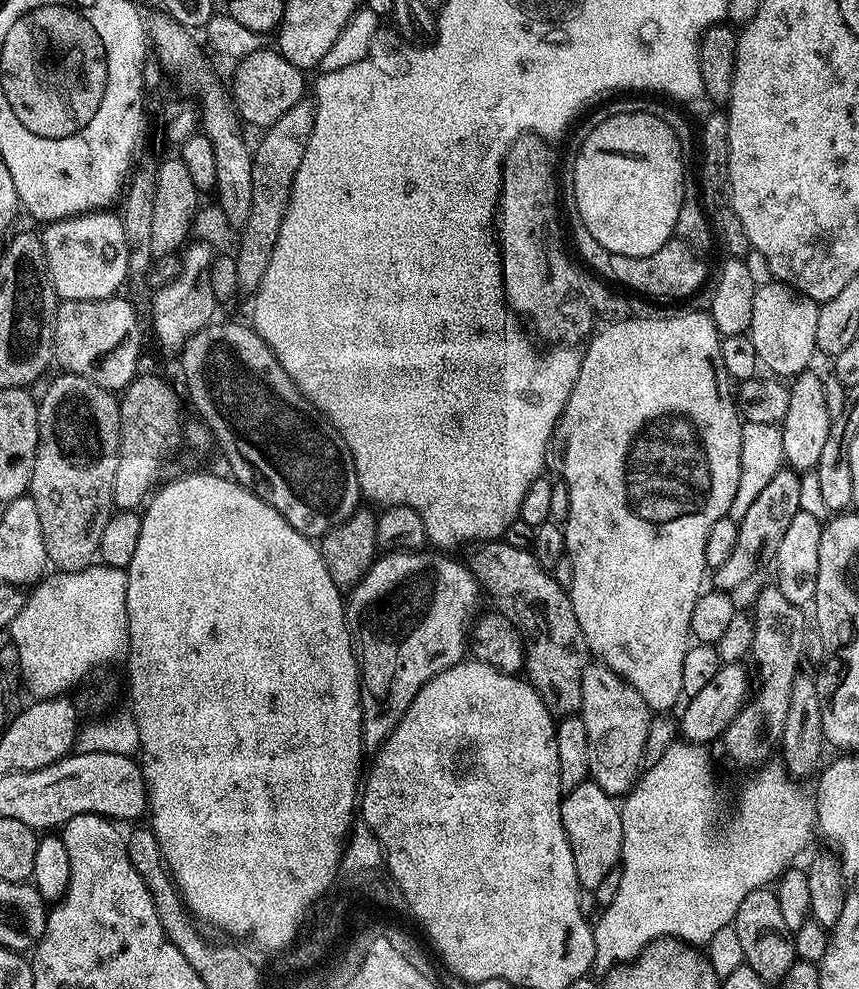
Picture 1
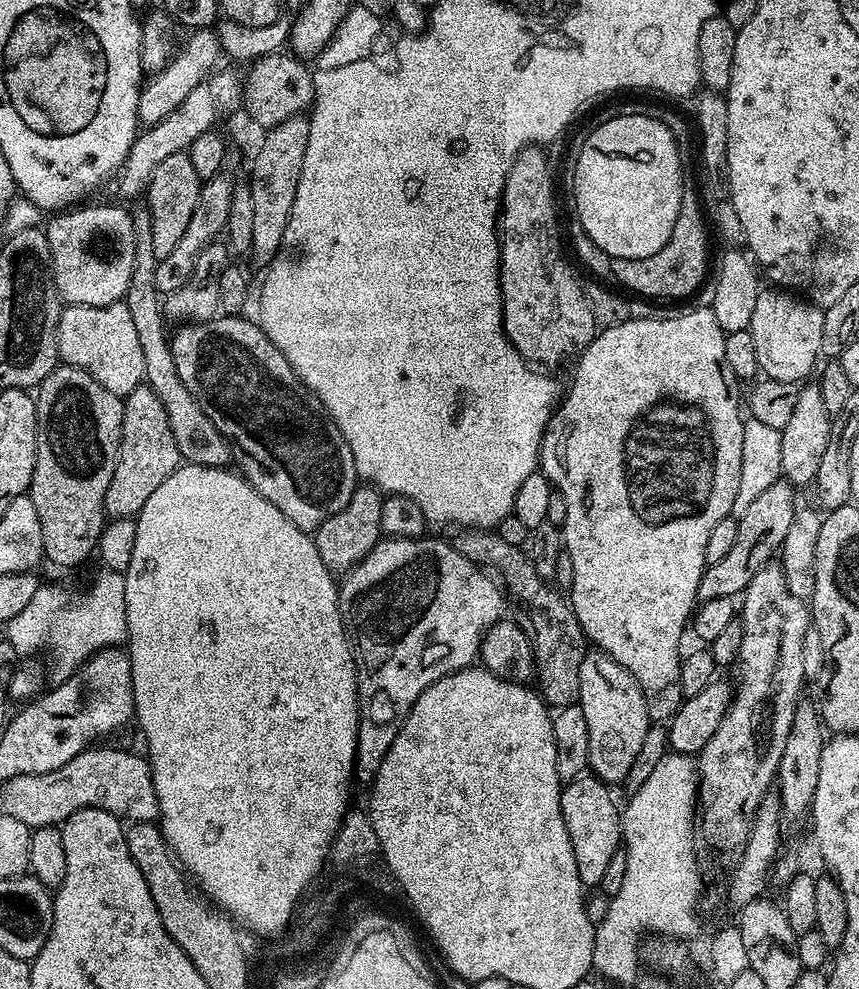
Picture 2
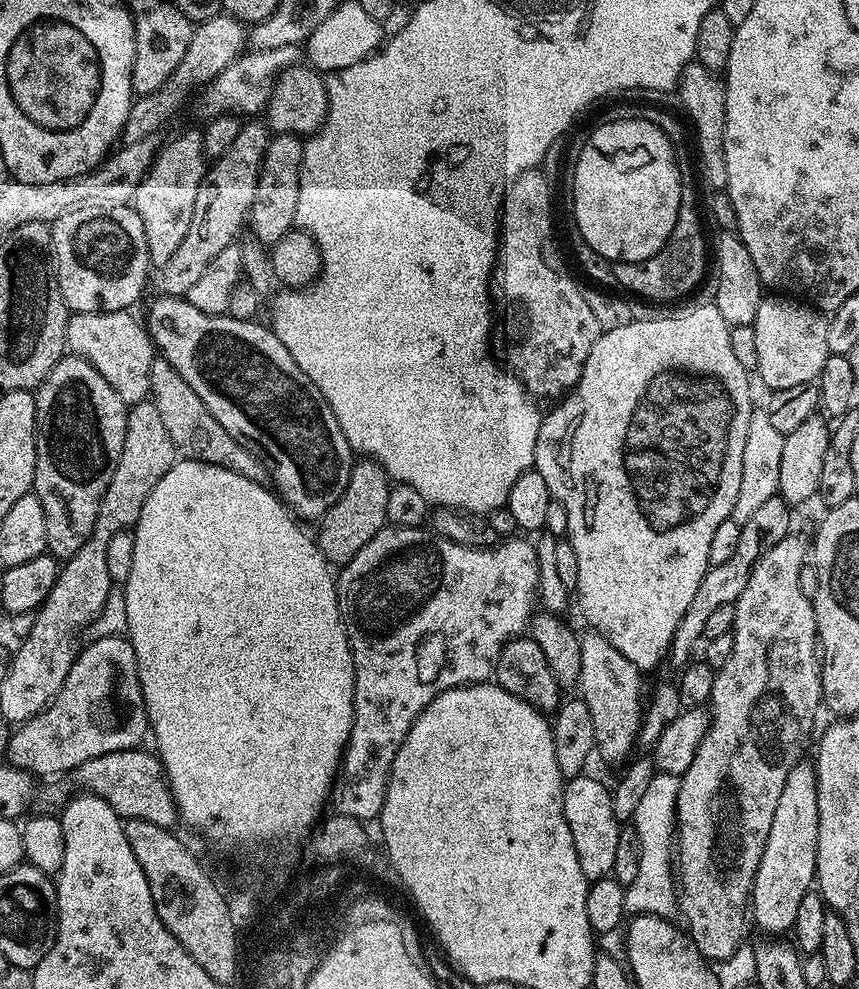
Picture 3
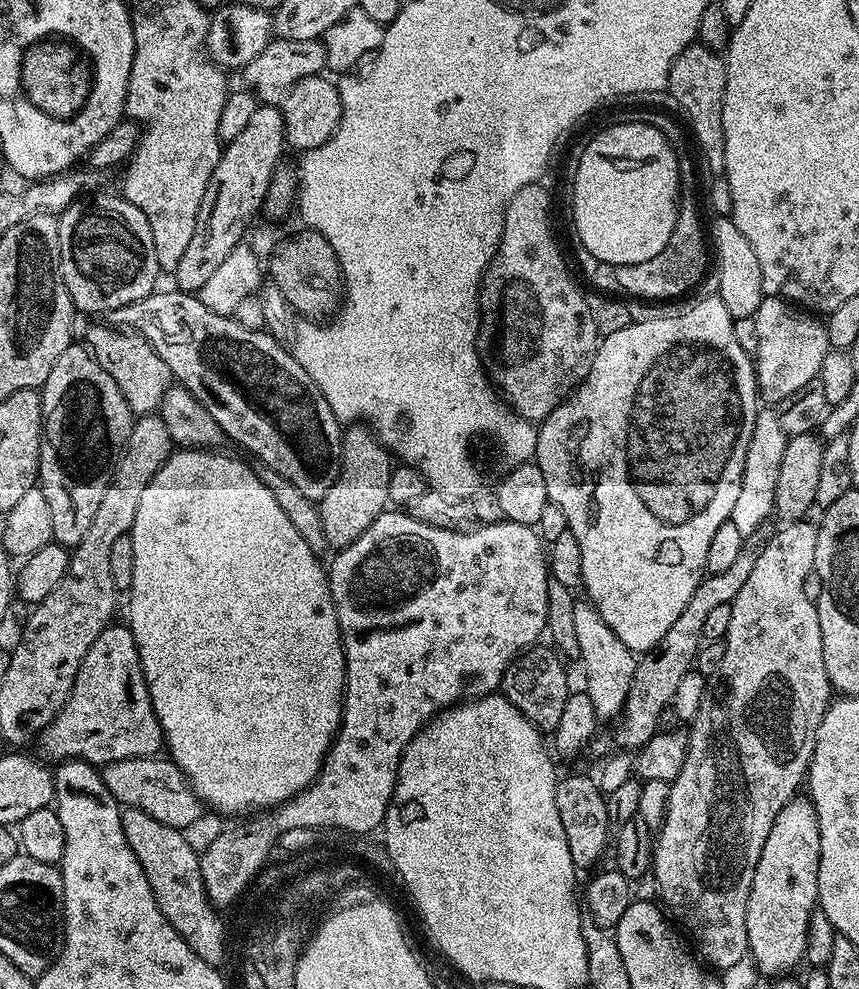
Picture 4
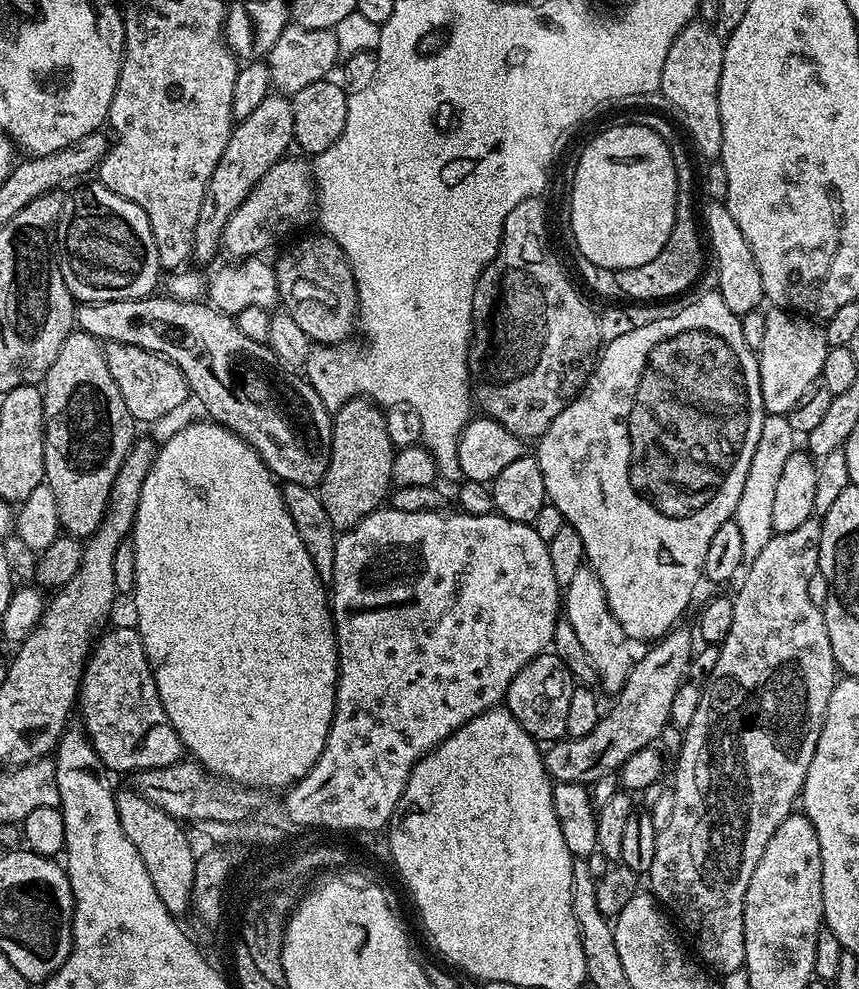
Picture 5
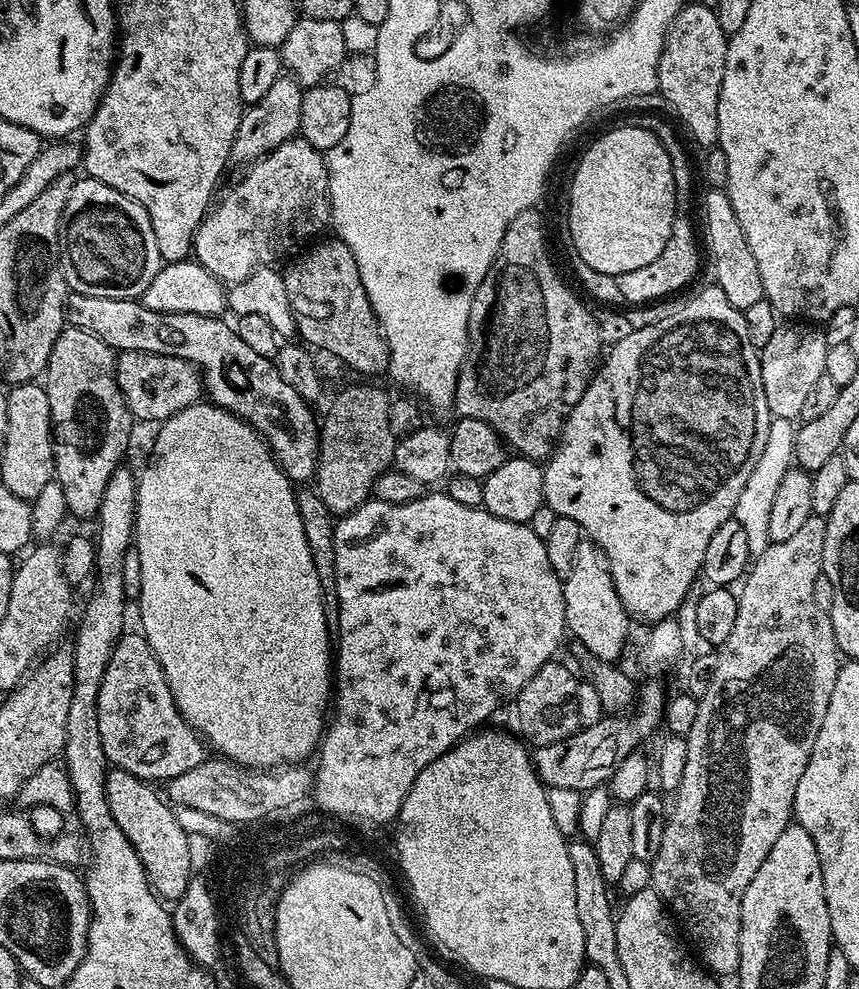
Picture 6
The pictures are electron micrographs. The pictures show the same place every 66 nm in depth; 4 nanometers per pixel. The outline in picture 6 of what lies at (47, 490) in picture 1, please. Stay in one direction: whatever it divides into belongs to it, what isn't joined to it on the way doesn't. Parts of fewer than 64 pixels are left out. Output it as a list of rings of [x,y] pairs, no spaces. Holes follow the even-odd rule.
[[[65,327],[50,350],[42,383],[50,398],[54,480],[61,484],[67,511],[95,517],[110,474],[121,465],[134,417],[116,381],[117,353],[102,338],[86,330]]]

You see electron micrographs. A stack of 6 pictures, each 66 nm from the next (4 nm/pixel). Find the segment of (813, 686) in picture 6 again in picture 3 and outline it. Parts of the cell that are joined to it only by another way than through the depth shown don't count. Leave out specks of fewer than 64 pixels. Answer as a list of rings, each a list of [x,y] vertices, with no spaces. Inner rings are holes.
[[[789,534],[778,542],[778,546],[770,546],[766,554],[754,566],[750,574],[750,582],[746,582],[746,590],[735,602],[736,617],[732,623],[731,634],[734,638],[734,650],[730,650],[730,658],[726,658],[726,666],[722,666],[716,672],[714,678],[714,690],[710,701],[710,719],[706,730],[690,766],[679,777],[680,790],[676,799],[676,835],[674,837],[674,860],[678,865],[678,912],[688,923],[686,932],[691,936],[702,956],[709,962],[719,962],[730,958],[734,950],[740,947],[744,936],[744,916],[746,920],[746,909],[750,904],[752,894],[752,883],[758,870],[758,862],[764,853],[766,838],[770,834],[770,822],[774,822],[774,809],[778,807],[778,798],[786,786],[786,778],[790,770],[796,764],[801,763],[804,752],[804,743],[812,732],[812,719],[816,711],[821,711],[824,691],[820,681],[821,661],[818,659],[818,637],[816,635],[816,615],[812,609],[812,602],[809,596],[802,594],[802,586],[798,586],[798,578],[802,574],[806,561],[810,556],[810,548],[806,543],[796,537],[796,534]]]

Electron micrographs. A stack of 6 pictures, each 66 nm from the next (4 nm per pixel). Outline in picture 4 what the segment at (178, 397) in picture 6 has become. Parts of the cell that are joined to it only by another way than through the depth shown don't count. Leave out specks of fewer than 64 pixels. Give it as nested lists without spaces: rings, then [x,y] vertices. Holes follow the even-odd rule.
[[[101,322],[89,330],[86,347],[102,366],[102,370],[106,370],[106,374],[110,374],[114,382],[118,382],[118,390],[122,390],[132,413],[152,414],[159,409],[164,395],[173,386],[174,381],[166,362],[162,362],[160,355],[143,336],[135,331],[121,330],[119,327]]]

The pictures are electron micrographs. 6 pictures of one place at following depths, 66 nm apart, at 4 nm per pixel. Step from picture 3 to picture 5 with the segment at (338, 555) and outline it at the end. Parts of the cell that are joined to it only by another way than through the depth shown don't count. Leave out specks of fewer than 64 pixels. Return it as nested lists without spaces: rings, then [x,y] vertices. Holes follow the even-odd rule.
[[[357,398],[346,402],[332,417],[332,449],[330,466],[326,470],[323,482],[318,485],[318,493],[326,514],[336,530],[352,528],[362,518],[375,512],[389,499],[393,487],[392,467],[397,449],[392,448],[392,436],[388,433],[388,420],[383,416],[381,405],[372,403],[367,398]]]

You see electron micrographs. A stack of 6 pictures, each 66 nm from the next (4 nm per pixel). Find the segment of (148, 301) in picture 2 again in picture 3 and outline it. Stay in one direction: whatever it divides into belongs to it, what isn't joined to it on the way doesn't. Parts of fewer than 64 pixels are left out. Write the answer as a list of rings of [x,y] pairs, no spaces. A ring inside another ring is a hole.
[[[156,357],[151,364],[150,382],[151,401],[161,415],[162,424],[166,427],[166,432],[181,457],[222,466],[232,473],[241,473],[244,478],[258,483],[258,486],[262,486],[263,489],[273,489],[273,478],[270,477],[266,466],[262,465],[261,460],[252,451],[246,450],[219,425],[214,414],[207,410],[202,400],[198,398],[198,394],[195,394],[190,386],[186,386],[182,376],[164,357]]]

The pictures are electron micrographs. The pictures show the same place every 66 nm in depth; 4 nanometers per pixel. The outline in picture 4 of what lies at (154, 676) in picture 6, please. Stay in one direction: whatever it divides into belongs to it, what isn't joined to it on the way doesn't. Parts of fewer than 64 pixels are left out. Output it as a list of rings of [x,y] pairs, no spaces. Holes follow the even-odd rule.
[[[113,622],[94,638],[94,646],[82,658],[82,666],[74,678],[74,686],[64,703],[64,709],[52,719],[38,734],[39,755],[45,761],[67,762],[84,760],[87,764],[107,766],[117,764],[128,758],[155,756],[164,744],[164,731],[154,714],[154,706],[150,702],[150,690],[146,686],[144,671],[138,658],[138,650],[134,642],[132,629],[124,622]]]

